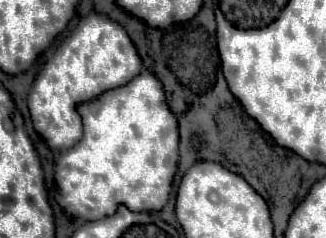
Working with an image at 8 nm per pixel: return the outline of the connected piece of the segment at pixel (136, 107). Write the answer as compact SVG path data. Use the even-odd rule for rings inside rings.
M141 73L131 83L83 103L79 113L83 117L83 139L71 149L65 149L55 163L53 179L61 193L59 207L69 217L83 221L97 221L113 215L117 205L125 205L129 211L159 211L169 199L179 159L177 121L165 103L159 79L151 73Z

